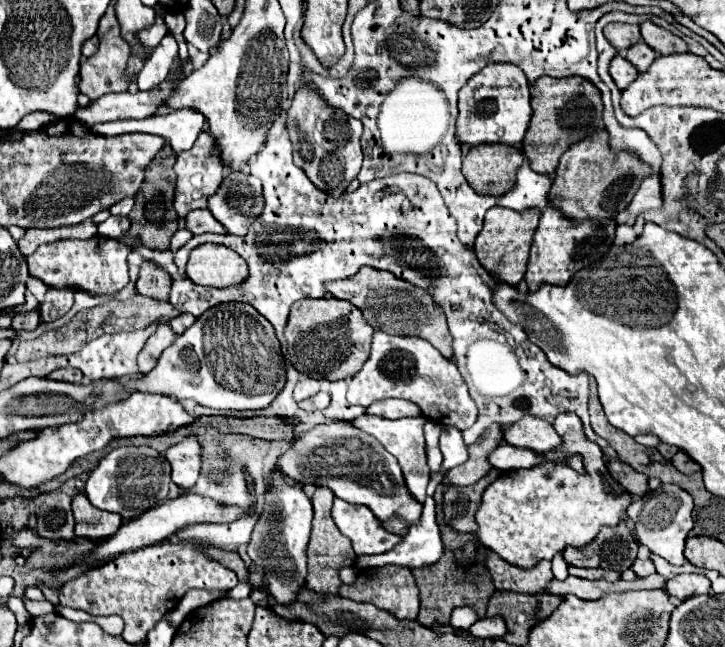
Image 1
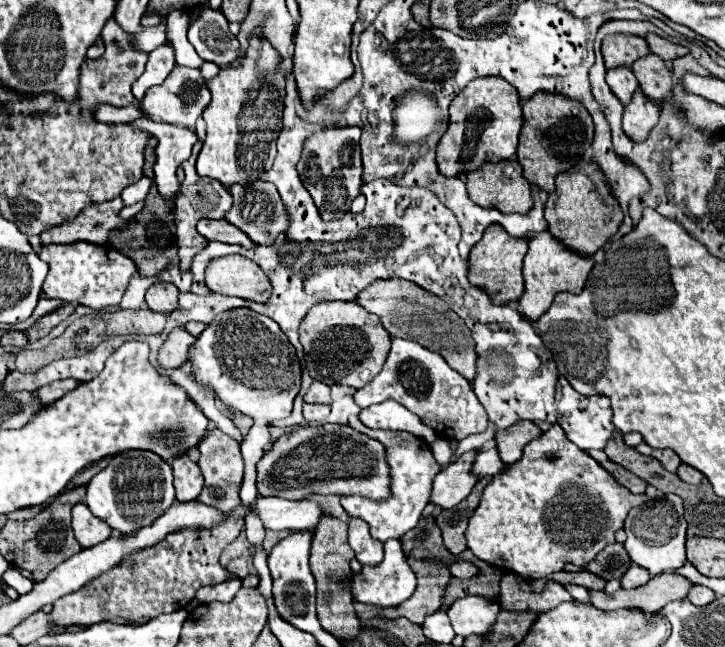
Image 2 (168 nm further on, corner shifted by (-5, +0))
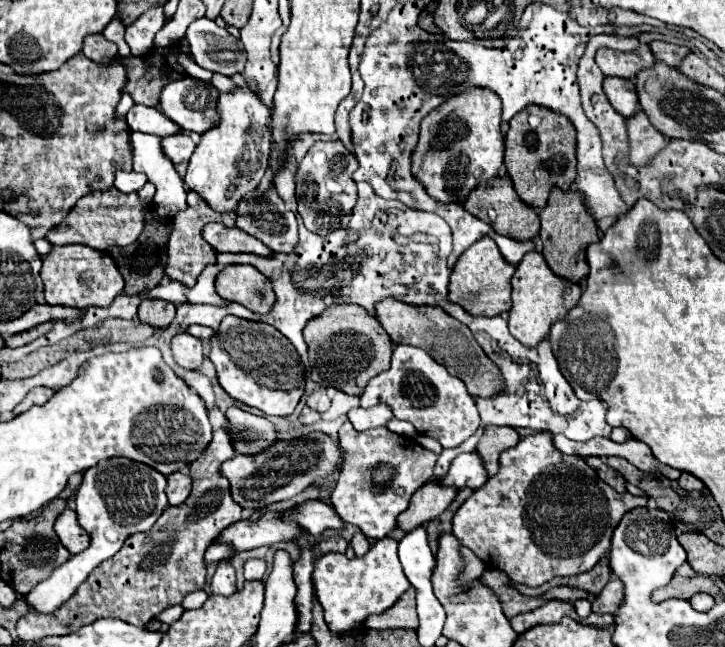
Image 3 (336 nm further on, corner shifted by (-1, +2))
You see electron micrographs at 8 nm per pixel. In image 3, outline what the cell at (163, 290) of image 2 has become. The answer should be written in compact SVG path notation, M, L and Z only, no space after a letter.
M144 298L138 308L140 322L148 322L152 328L168 328L176 316L176 306L164 300L148 300Z

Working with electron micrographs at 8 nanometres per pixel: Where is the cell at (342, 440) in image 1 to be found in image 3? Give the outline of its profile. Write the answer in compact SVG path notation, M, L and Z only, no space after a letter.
M312 432L306 438L298 440L280 440L272 448L268 448L264 454L256 456L244 456L236 454L236 458L230 458L220 466L220 472L226 474L232 490L232 500L248 510L264 508L266 504L288 500L296 494L300 494L310 484L328 480L334 476L334 464L342 464L342 450L340 444L334 442L330 436Z

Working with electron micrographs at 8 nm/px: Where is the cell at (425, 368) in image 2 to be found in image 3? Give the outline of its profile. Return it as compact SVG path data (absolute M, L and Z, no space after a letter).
M398 344L392 352L390 370L374 376L364 394L360 396L362 408L372 408L376 404L386 404L392 408L394 418L414 424L418 434L436 438L442 448L454 448L472 436L480 426L480 416L474 398L468 394L464 382L432 360L424 350L416 346Z

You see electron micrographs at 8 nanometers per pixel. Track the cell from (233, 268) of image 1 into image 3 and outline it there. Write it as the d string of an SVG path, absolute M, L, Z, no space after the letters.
M224 266L216 278L216 292L228 300L238 302L256 314L268 314L272 310L276 296L270 280L252 266Z

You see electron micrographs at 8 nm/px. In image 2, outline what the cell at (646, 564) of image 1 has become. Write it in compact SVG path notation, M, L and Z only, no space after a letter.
M632 564L620 582L622 582L622 588L638 588L638 586L644 586L648 580L650 580L650 572L646 568L640 568L638 564Z

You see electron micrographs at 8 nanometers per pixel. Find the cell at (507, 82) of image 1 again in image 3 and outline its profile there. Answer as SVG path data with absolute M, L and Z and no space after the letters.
M470 88L448 98L422 120L418 144L412 150L412 176L428 190L430 198L442 204L464 204L480 182L498 176L504 162L500 116L502 102L492 90Z

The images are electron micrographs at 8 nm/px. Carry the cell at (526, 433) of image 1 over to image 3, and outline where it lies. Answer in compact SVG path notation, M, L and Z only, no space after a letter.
M486 426L484 428L484 434L476 446L476 452L490 478L498 472L500 452L516 446L518 440L520 436L516 434L514 428L508 428L508 426Z

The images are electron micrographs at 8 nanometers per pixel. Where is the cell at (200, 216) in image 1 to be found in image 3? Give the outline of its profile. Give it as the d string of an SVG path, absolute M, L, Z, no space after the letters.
M208 224L204 226L204 240L218 252L246 252L256 256L272 256L274 252L268 250L258 238L244 234L244 230L226 228L224 224Z

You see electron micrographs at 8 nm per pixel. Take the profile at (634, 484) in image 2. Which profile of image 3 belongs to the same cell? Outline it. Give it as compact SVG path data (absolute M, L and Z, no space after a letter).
M588 456L586 462L588 462L588 466L592 466L592 470L596 470L596 474L598 474L606 484L610 484L616 492L620 492L620 494L626 492L626 488L624 488L624 484L626 484L624 478L622 478L616 470L612 470L610 466L606 466L606 464L602 462L602 458L592 458L592 456Z

